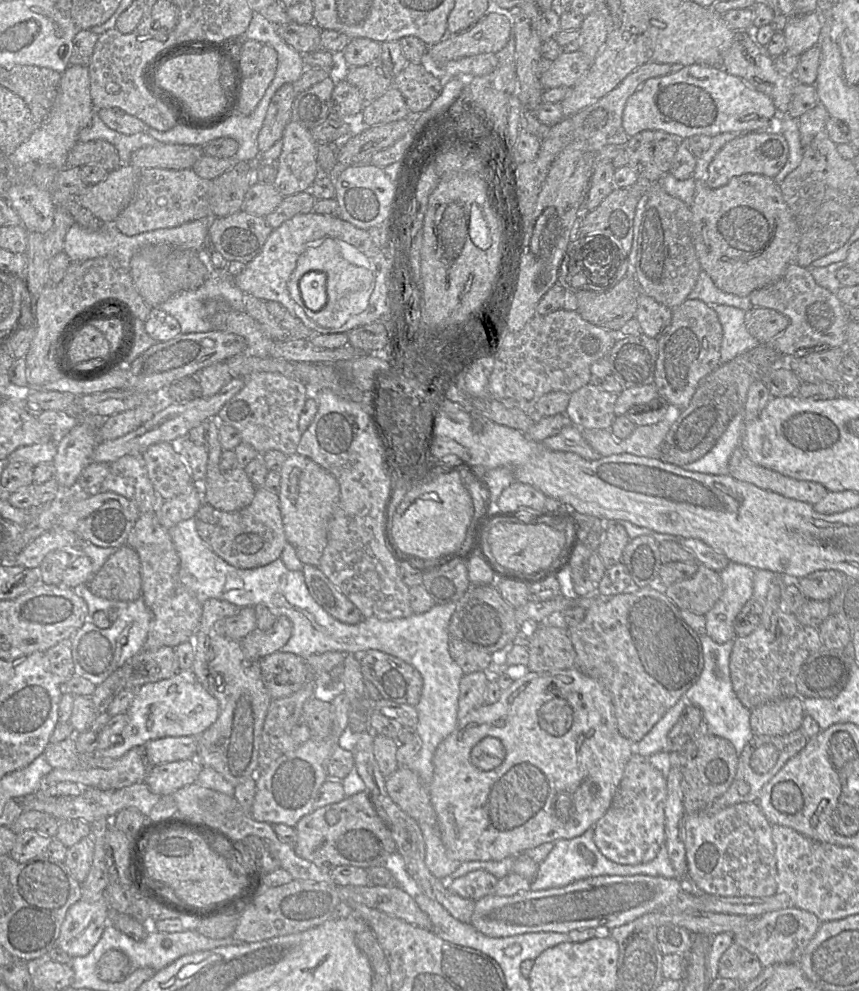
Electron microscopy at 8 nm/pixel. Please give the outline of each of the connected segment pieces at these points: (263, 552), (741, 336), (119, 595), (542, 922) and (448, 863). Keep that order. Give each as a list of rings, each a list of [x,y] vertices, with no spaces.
[[[264,486],[258,487],[252,502],[236,512],[224,512],[203,503],[194,516],[201,539],[230,565],[240,569],[265,566],[281,557],[287,543],[280,501]]]
[[[726,305],[711,307],[716,312],[723,330],[720,347],[721,364],[727,363],[759,345],[759,342],[747,331],[745,311]]]
[[[128,545],[118,548],[87,583],[98,597],[115,601],[134,601],[142,595],[141,562]]]
[[[602,875],[574,881],[563,887],[518,891],[512,896],[485,896],[475,901],[470,924],[489,937],[533,932],[568,933],[574,929],[612,929],[667,906],[685,887],[679,878],[650,875]]]
[[[418,823],[425,841],[425,863],[429,871],[442,880],[456,871],[462,862],[452,860],[446,855],[445,847],[440,838],[437,826],[427,823]]]

